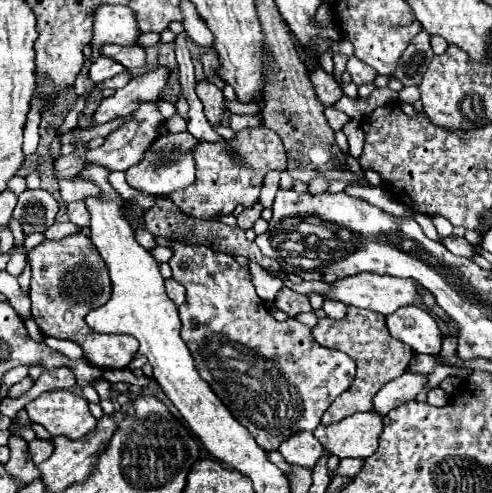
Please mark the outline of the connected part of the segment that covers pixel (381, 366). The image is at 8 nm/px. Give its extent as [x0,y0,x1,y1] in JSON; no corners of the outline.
[313,308,413,426]

